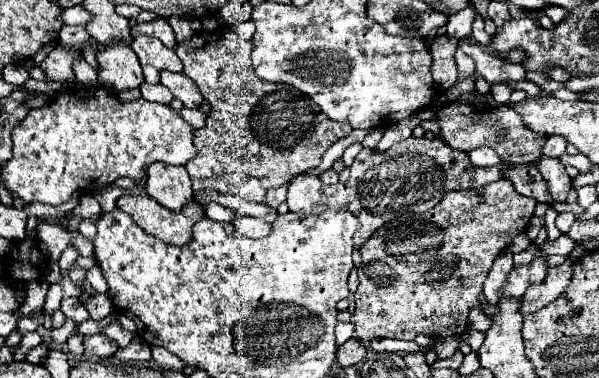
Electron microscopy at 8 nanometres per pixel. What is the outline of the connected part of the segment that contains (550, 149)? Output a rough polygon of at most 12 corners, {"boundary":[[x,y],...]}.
{"boundary":[[547,137],[543,155],[561,157],[567,141],[563,137]]}

